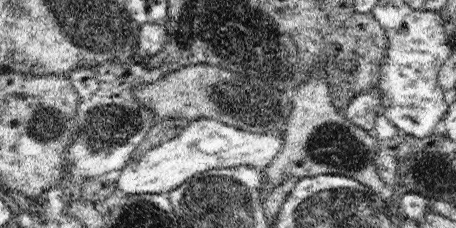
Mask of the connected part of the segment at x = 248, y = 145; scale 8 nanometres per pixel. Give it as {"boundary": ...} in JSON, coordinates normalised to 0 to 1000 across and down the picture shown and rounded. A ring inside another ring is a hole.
{"boundary":[[[469,518],[417,526],[414,548],[386,605],[325,654],[307,702],[283,706],[257,789],[257,851],[368,851],[441,754],[531,719],[559,732],[575,754],[621,645],[623,618],[625,570],[555,583],[500,553]]]}

